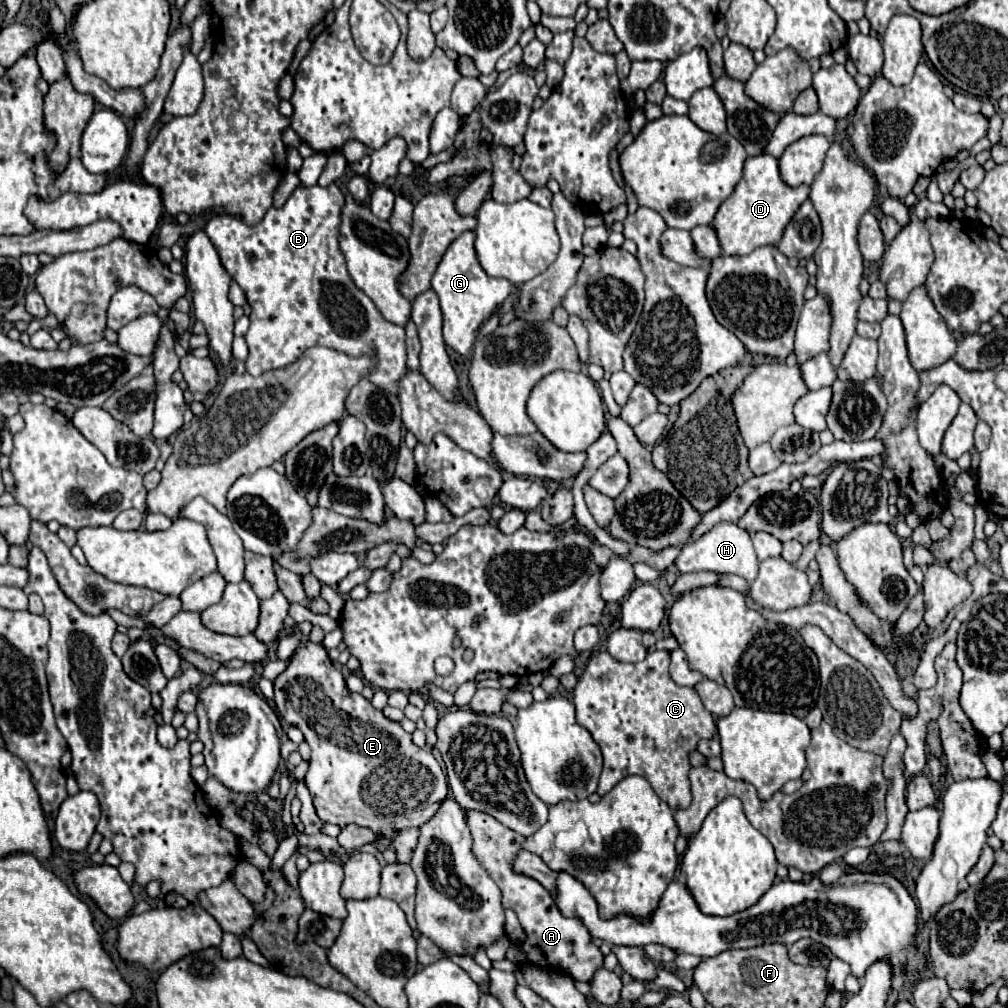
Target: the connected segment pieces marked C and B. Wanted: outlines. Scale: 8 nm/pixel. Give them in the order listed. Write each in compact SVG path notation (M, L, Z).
M667 650L651 652L643 662L637 664L623 664L611 658L607 652L593 656L583 676L579 678L579 684L575 686L573 704L577 708L579 724L583 724L591 732L593 740L599 744L603 752L603 772L597 788L599 796L605 796L623 778L637 774L649 780L657 796L667 800L671 808L687 808L687 804L691 802L691 790L687 784L687 772L691 768L689 752L695 750L701 738L713 738L717 726L713 716L703 708L699 694L693 688L679 686L669 678Z
M329 184L327 188L299 186L283 208L269 208L261 222L249 226L241 218L221 214L209 220L209 224L205 226L205 234L215 246L223 268L243 288L251 306L251 326L245 334L245 340L249 344L247 372L251 376L261 376L267 370L293 364L311 346L327 346L339 352L347 352L351 356L377 350L379 364L369 380L391 394L399 394L399 380L407 374L405 328L387 322L373 306L371 298L363 290L359 290L349 278L345 256L339 248L343 206L345 196L335 184Z

